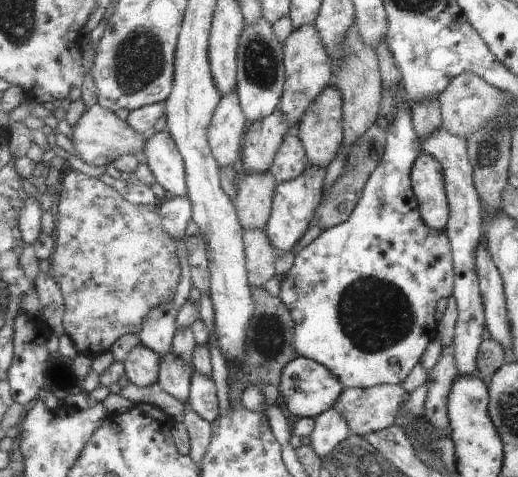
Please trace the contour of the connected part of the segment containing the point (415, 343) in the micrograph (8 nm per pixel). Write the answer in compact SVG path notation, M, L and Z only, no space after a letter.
M407 95L407 100L401 100L396 118L388 126L387 154L381 166L375 171L367 185L364 199L361 199L359 206L355 209L349 221L342 225L325 230L309 246L296 255L296 263L282 282L282 291L279 298L291 309L297 323L296 337L294 345L301 356L316 360L324 364L333 374L345 385L346 389L366 389L382 384L403 384L407 377L413 373L413 367L419 363L425 347L431 343L431 339L437 335L435 333L435 305L441 297L446 299L453 292L453 267L455 261L451 261L451 243L447 237L447 231L437 232L436 229L429 228L425 220L420 215L419 201L413 192L412 172L416 160L421 155L423 149L420 145L419 133L415 131L413 124L413 109L411 97Z

